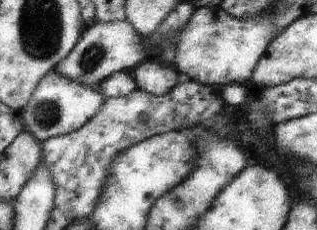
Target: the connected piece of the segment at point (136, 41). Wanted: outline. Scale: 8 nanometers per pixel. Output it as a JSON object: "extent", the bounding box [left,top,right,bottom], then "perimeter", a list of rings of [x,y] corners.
{"extent":[54,20,147,87],"perimeter":[[[128,20],[96,22],[84,29],[77,46],[73,48],[68,58],[58,64],[54,71],[69,77],[70,80],[77,81],[78,84],[98,87],[103,80],[115,72],[130,72],[144,62],[147,59],[144,46],[143,37],[130,26]]]}

